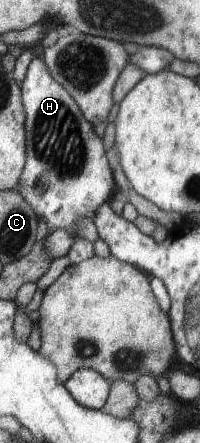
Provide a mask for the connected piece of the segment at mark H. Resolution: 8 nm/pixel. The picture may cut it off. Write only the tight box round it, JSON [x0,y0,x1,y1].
[18,57,116,264]

